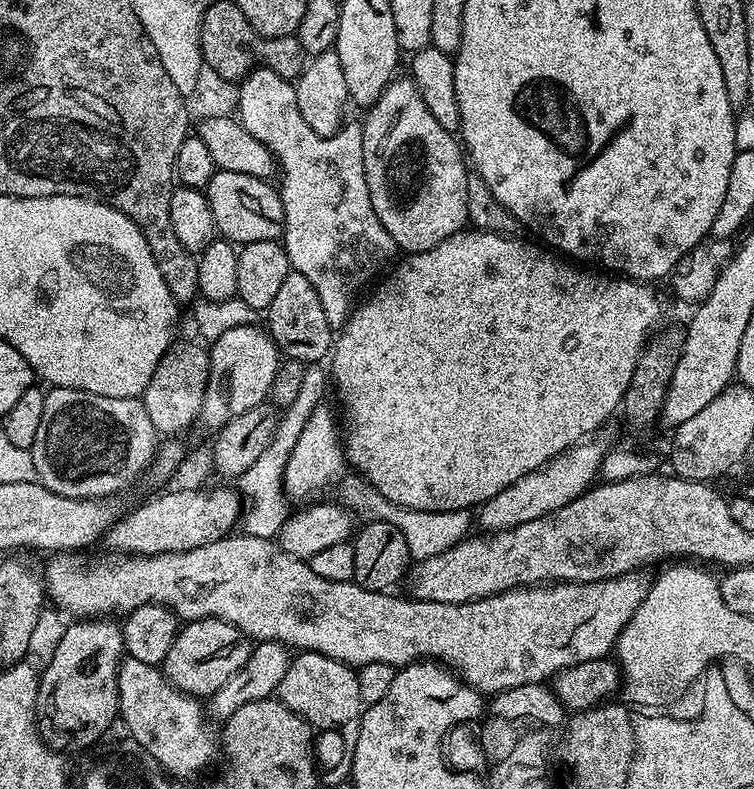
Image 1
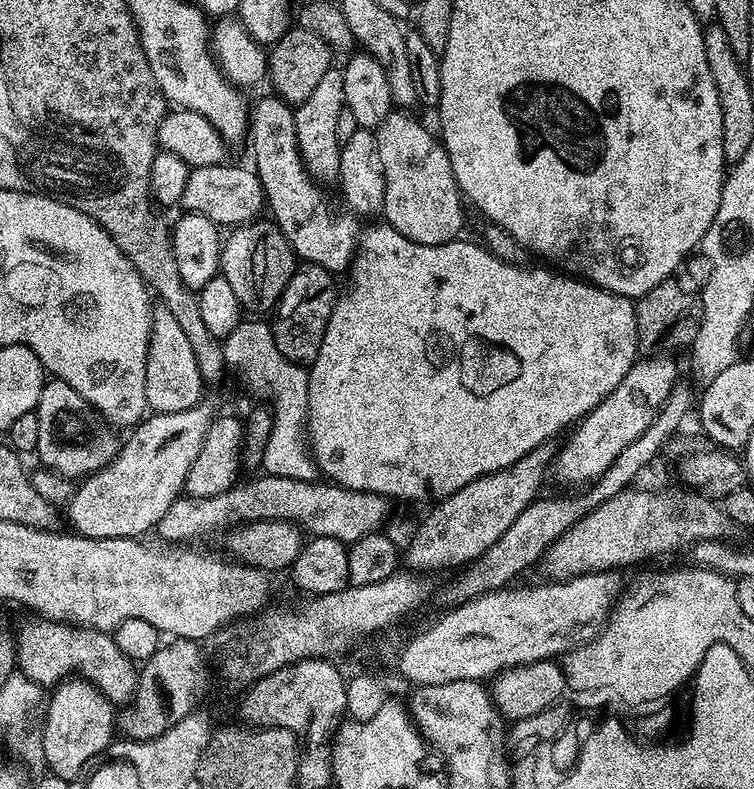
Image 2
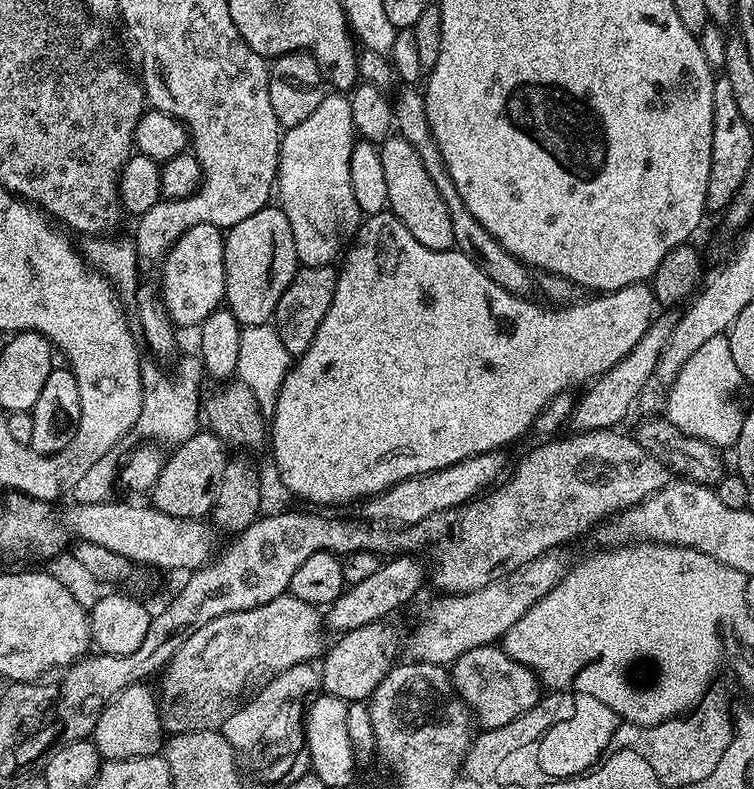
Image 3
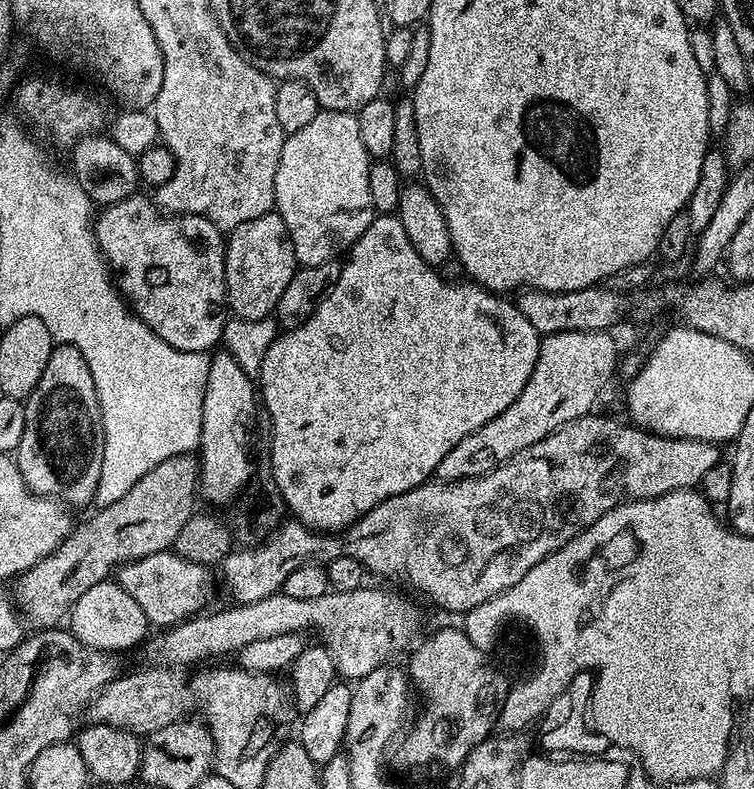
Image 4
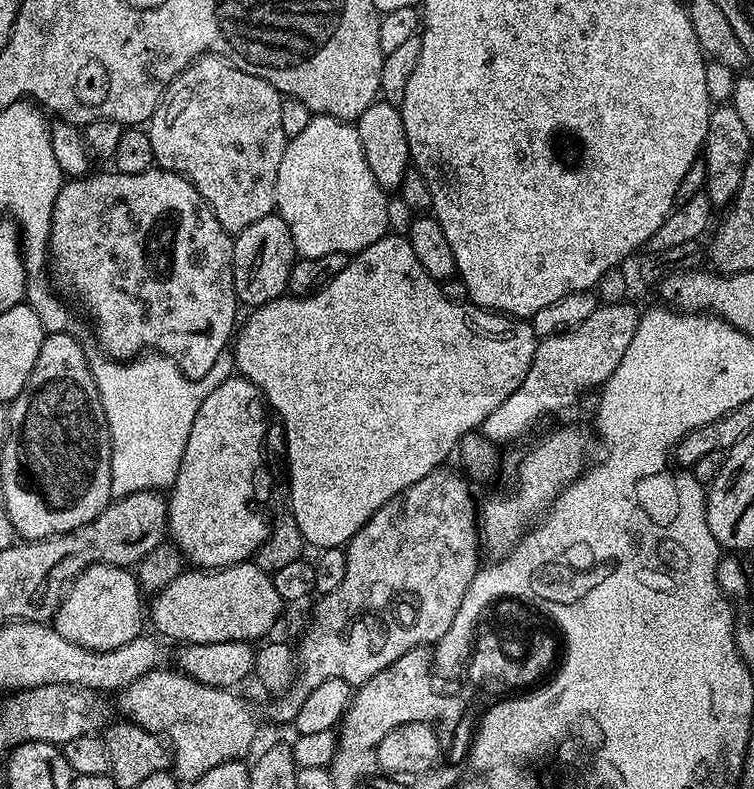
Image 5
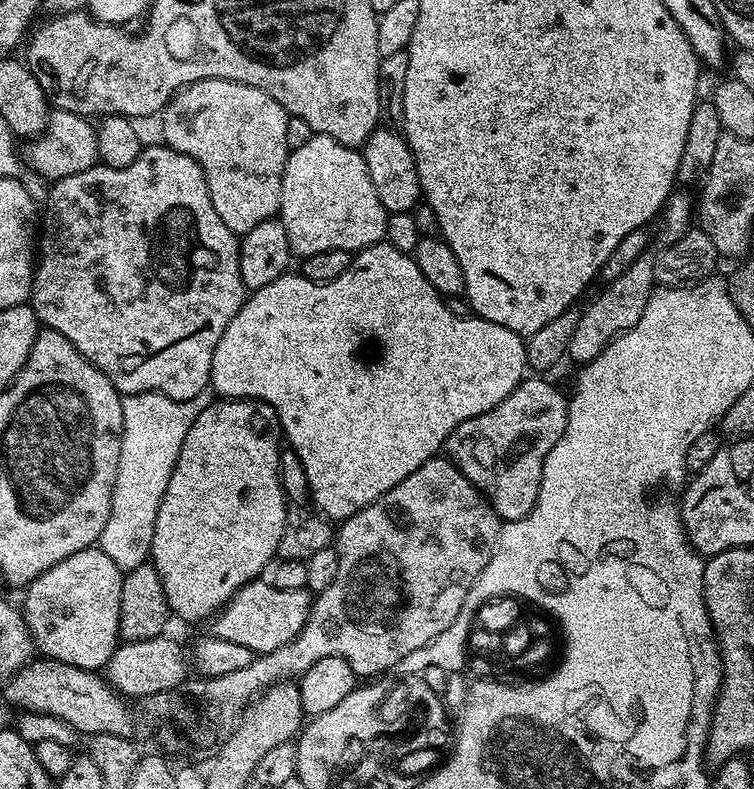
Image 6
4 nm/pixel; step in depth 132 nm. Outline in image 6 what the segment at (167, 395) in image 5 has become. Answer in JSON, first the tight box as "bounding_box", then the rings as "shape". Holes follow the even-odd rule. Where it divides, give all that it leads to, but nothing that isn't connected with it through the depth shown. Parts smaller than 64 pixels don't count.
{"bounding_box":[98,388,214,572],"shape":[[[208,388],[189,400],[175,400],[161,392],[139,392],[123,397],[122,450],[112,509],[98,541],[98,547],[121,572],[149,563],[158,506],[162,502],[162,494],[166,494],[166,486],[170,486],[170,474],[174,474],[182,442],[186,442],[186,433],[190,431],[190,426],[194,426],[194,418],[198,418],[198,414],[202,414],[202,410],[213,402],[214,394]]]}

